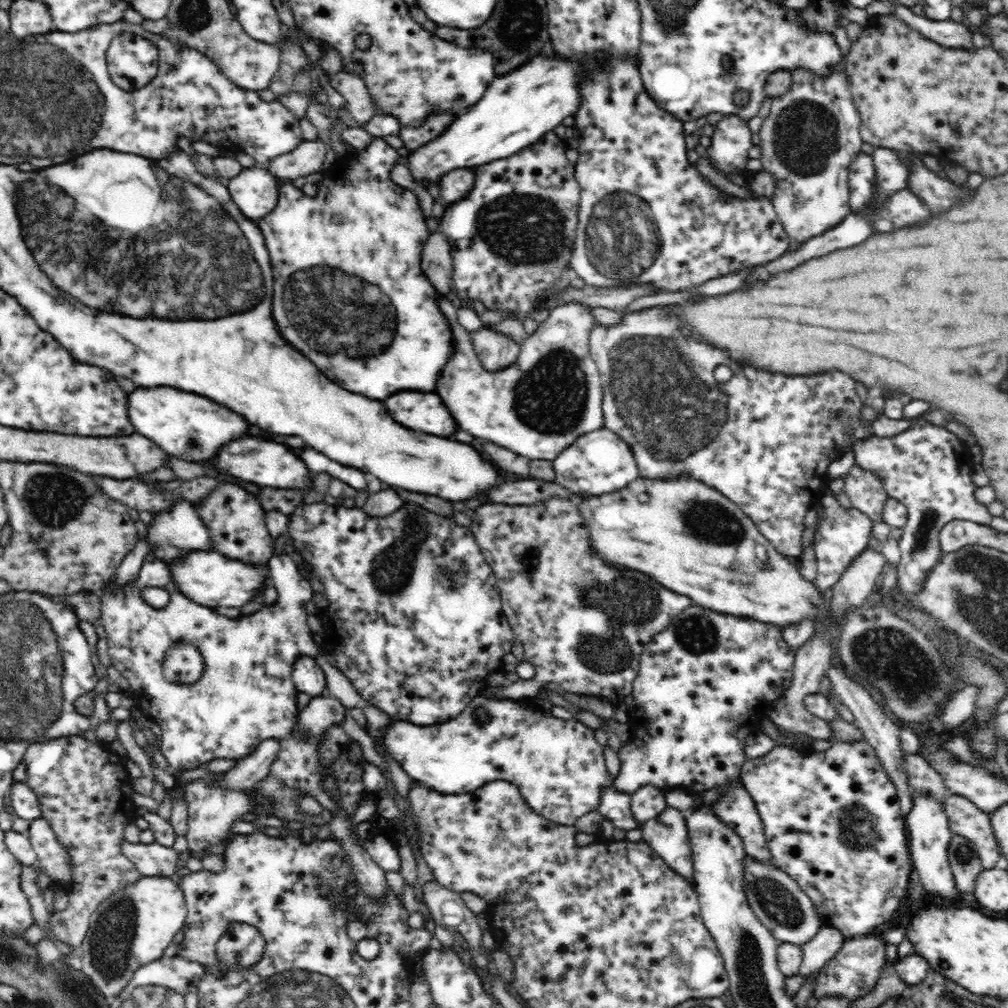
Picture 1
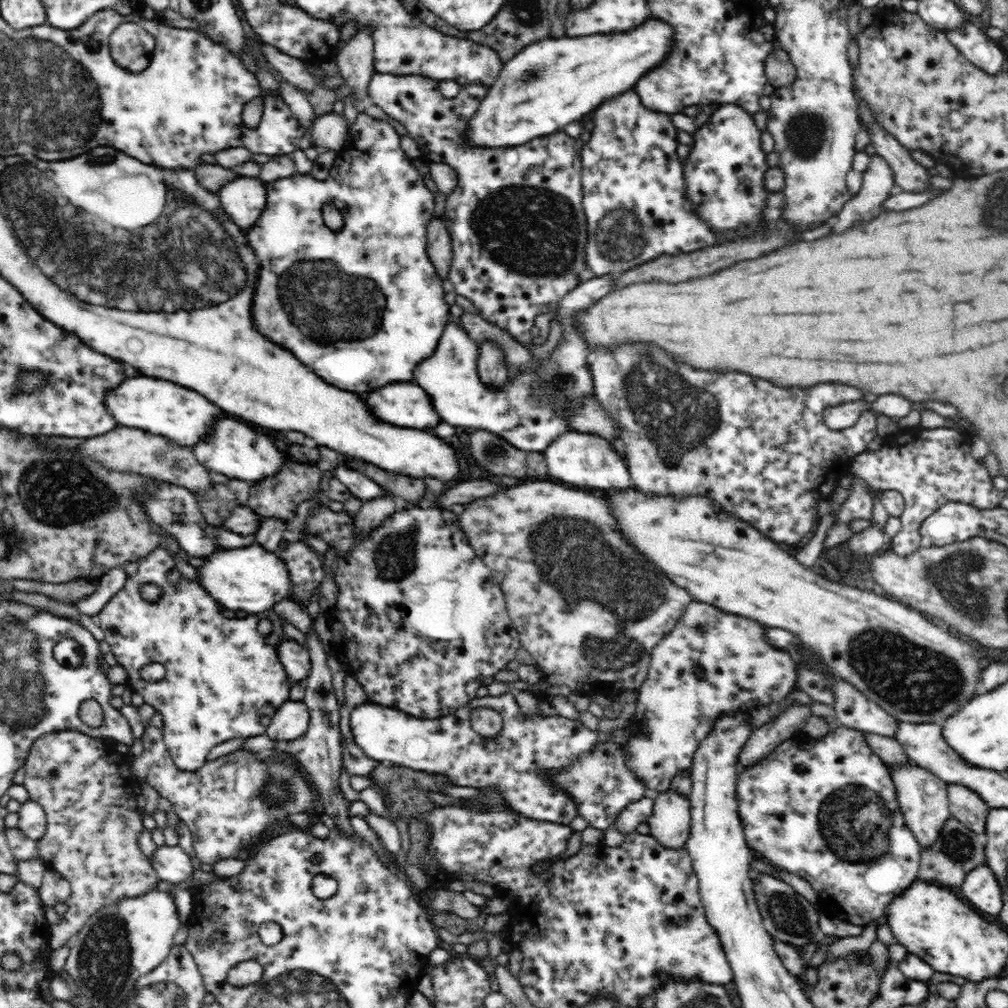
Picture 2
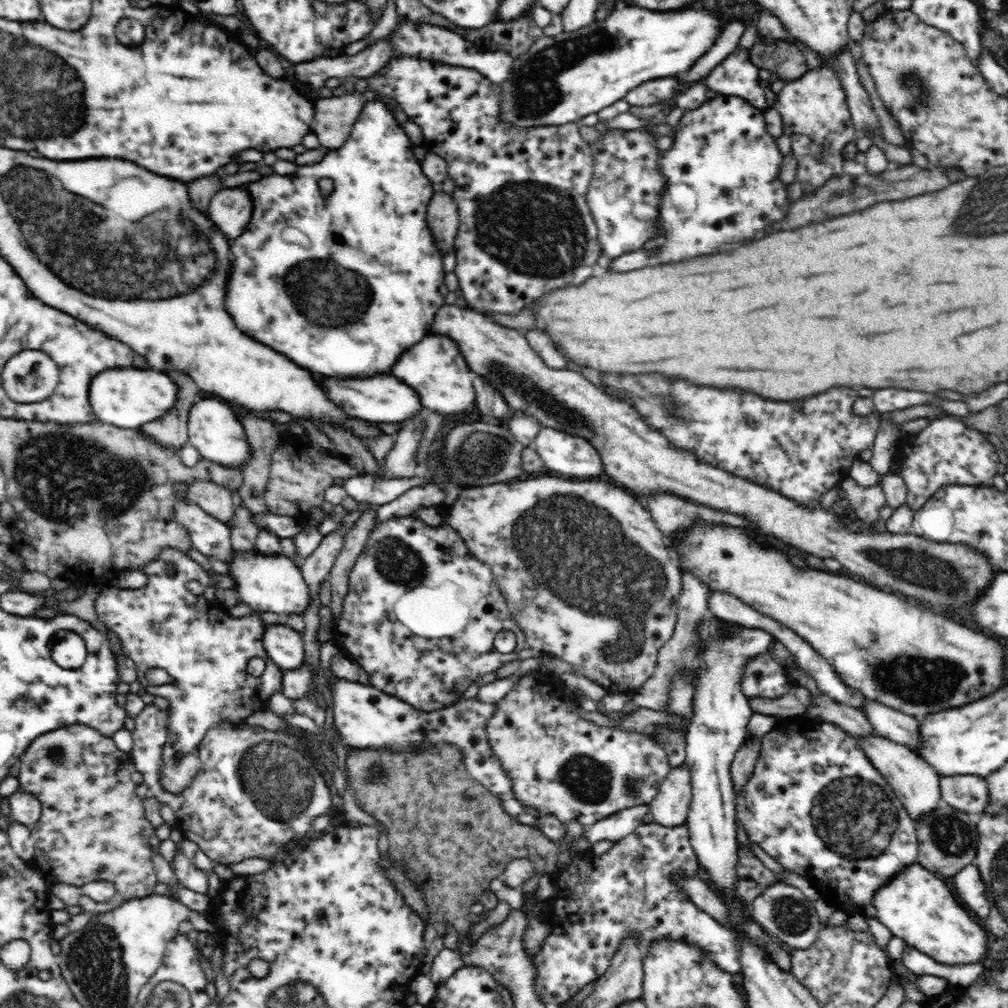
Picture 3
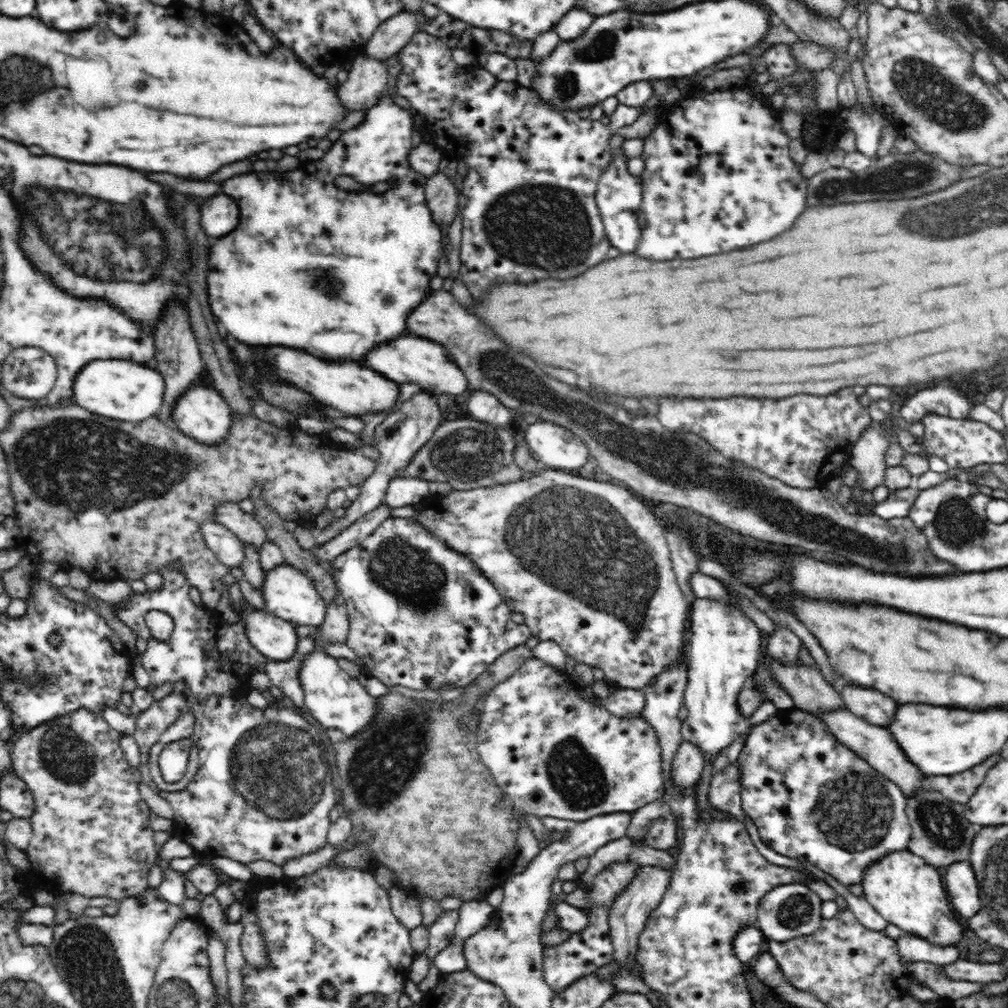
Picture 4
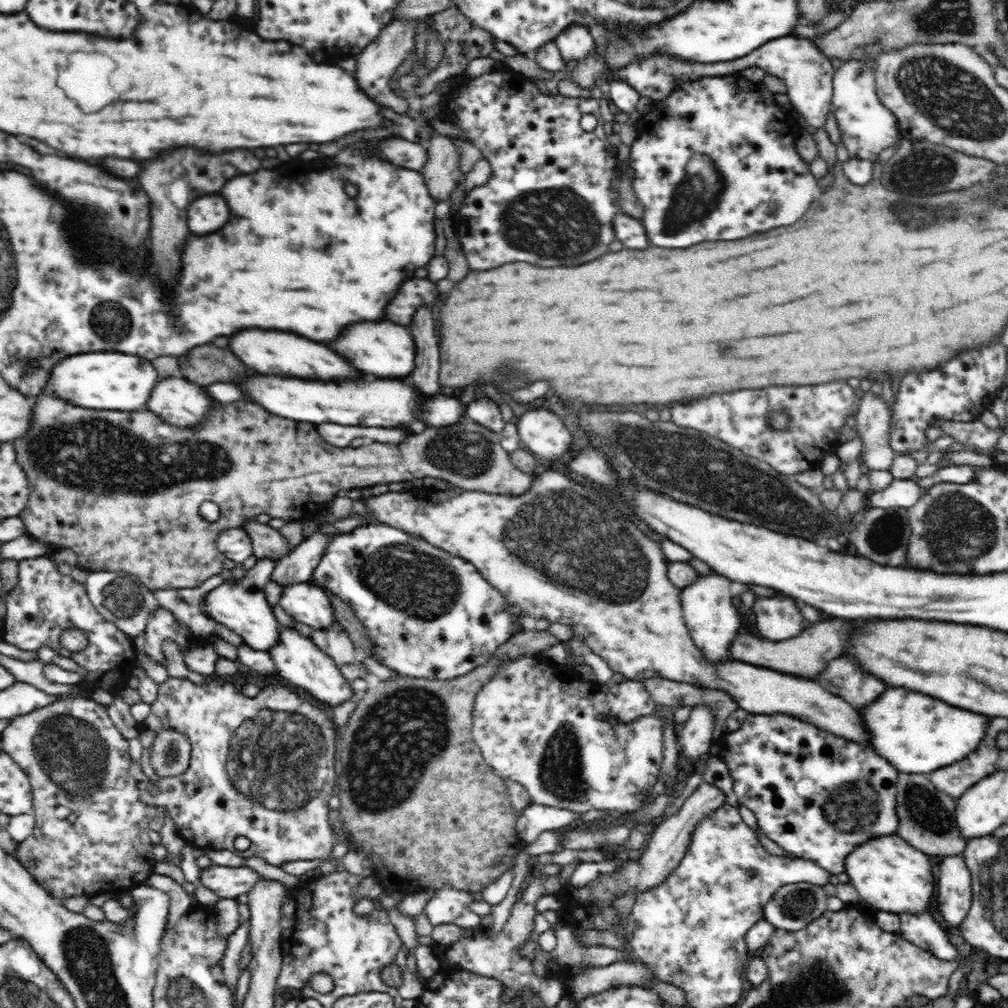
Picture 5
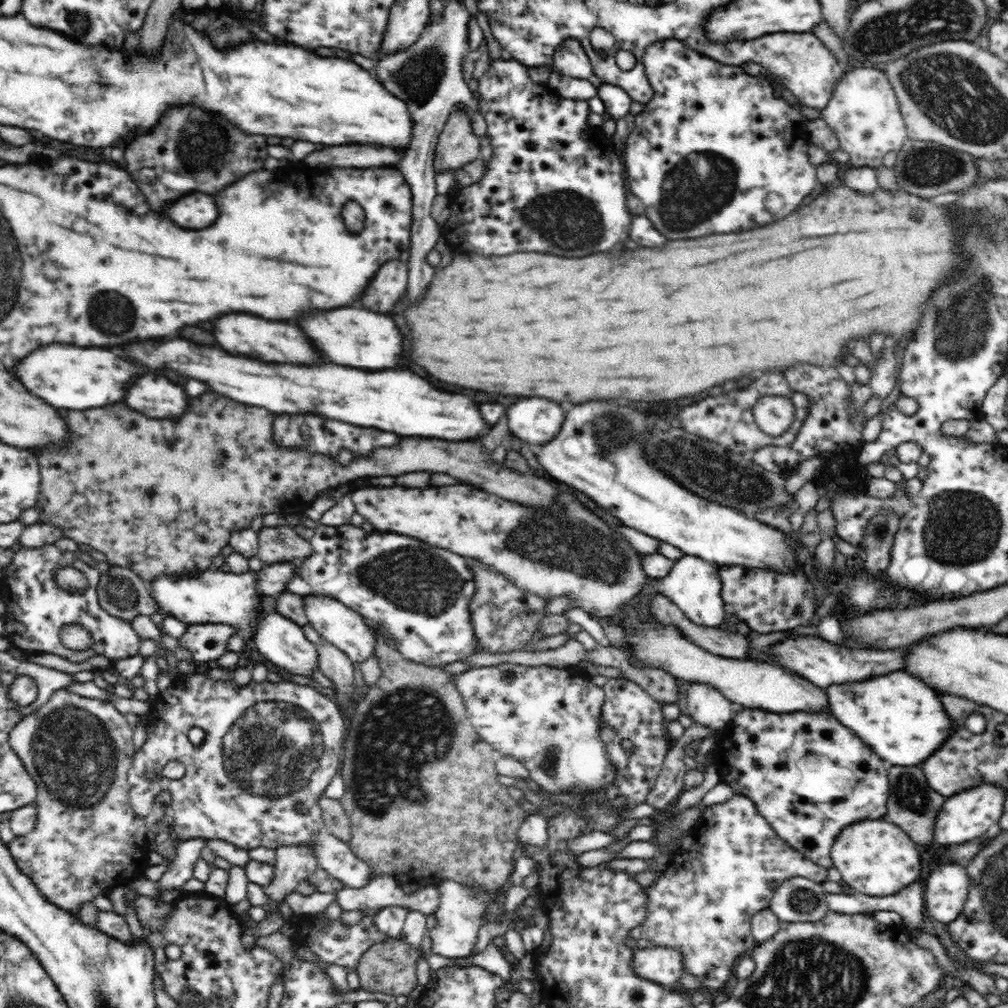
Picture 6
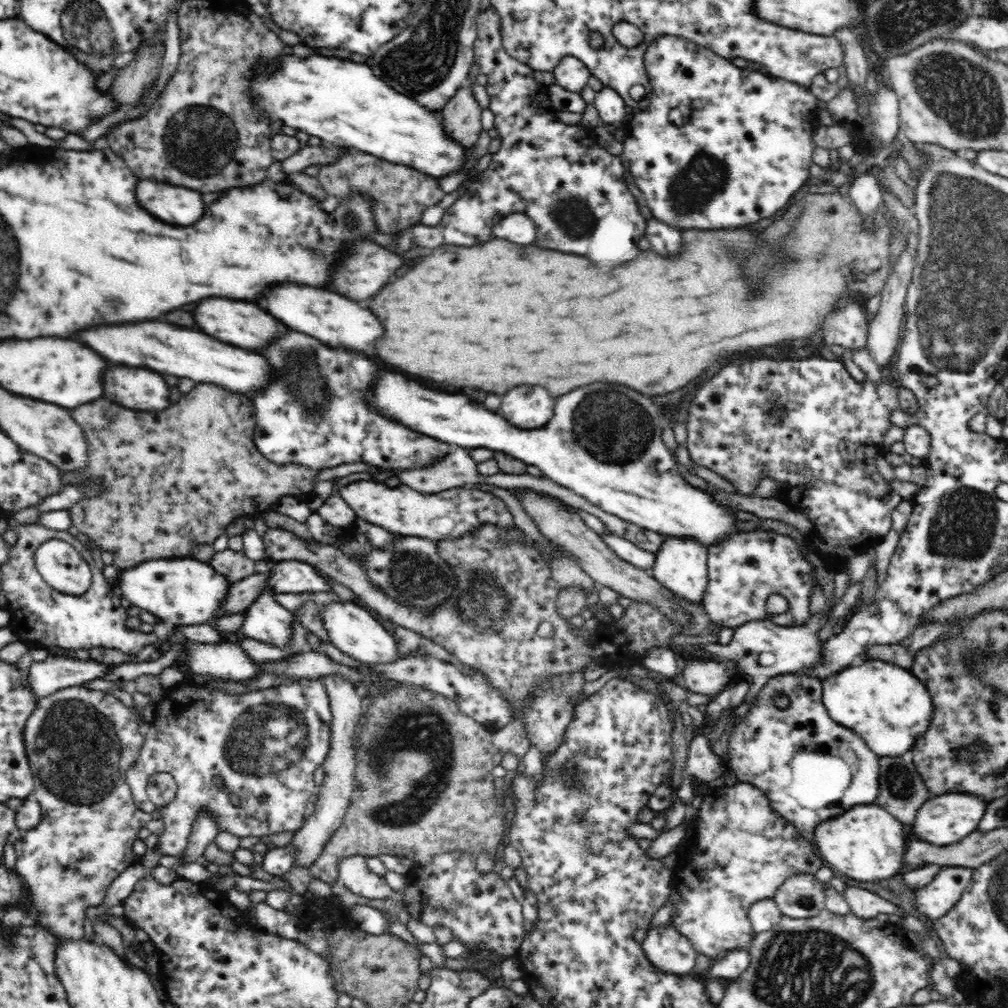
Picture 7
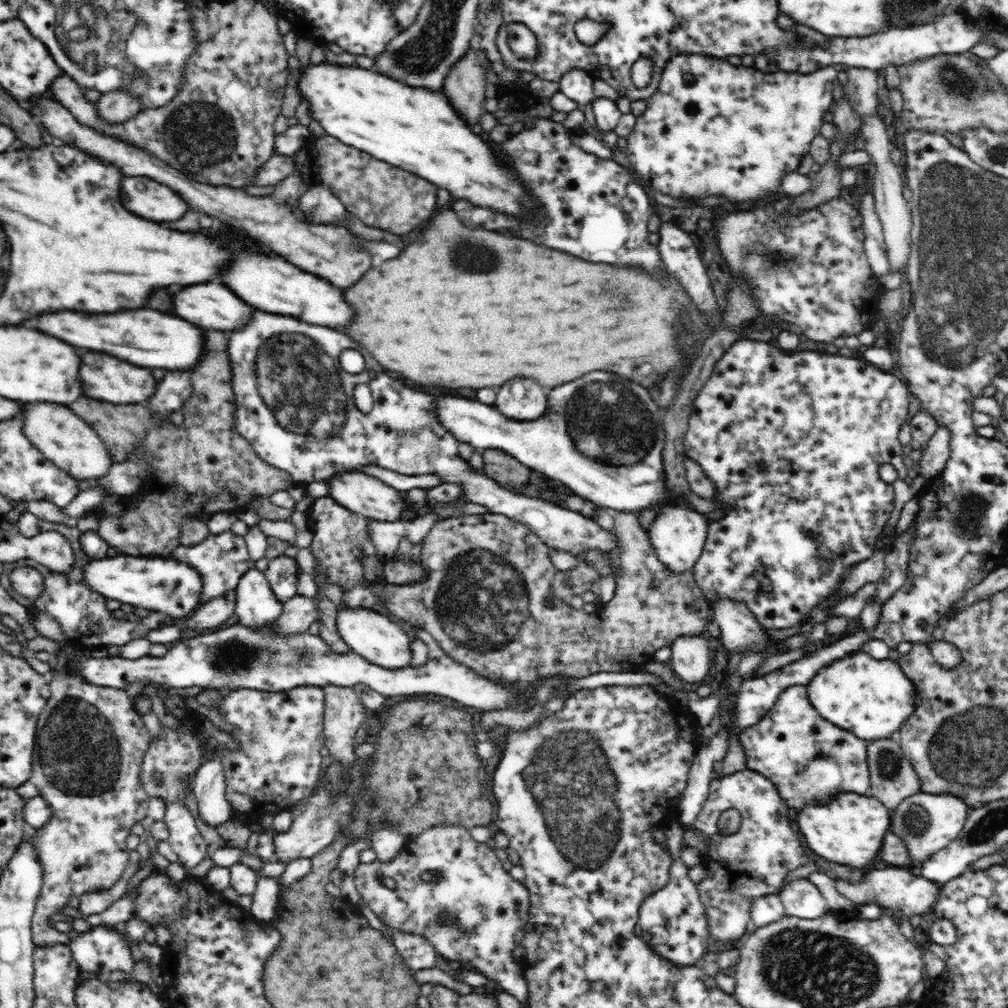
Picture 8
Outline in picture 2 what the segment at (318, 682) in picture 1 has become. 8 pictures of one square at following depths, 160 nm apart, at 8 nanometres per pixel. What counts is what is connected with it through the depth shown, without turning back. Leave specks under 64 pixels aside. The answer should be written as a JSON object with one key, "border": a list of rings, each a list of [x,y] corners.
{"border":[[[292,639],[284,640],[276,648],[280,663],[293,682],[304,683],[310,676],[311,661],[309,652],[303,645]]]}

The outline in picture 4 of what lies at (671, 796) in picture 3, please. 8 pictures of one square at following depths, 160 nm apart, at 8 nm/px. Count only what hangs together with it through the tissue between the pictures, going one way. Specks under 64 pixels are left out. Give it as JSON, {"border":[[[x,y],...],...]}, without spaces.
{"border":[[[682,740],[671,762],[669,781],[677,790],[692,791],[702,775],[704,760],[703,752],[695,744]]]}

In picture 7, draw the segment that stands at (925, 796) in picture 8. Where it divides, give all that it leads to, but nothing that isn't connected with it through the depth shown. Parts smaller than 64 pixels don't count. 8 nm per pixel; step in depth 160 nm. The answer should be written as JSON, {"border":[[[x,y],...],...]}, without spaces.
{"border":[[[941,794],[924,802],[916,814],[914,824],[909,827],[920,841],[936,846],[948,846],[976,831],[984,816],[988,802],[973,794]]]}

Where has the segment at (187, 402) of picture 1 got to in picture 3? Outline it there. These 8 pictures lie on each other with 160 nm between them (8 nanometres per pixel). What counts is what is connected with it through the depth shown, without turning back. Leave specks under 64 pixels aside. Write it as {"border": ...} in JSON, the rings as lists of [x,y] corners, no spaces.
{"border":[[[108,368],[90,382],[90,407],[97,420],[121,429],[139,429],[147,422],[158,420],[168,414],[176,404],[179,387],[168,374],[152,368]]]}

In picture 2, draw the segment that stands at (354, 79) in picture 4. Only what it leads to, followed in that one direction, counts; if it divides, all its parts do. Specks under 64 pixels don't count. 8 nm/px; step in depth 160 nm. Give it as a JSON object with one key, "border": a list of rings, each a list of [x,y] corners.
{"border":[[[334,111],[323,116],[316,117],[312,129],[312,147],[330,149],[340,152],[345,147],[348,138],[349,127],[345,116],[338,115]]]}

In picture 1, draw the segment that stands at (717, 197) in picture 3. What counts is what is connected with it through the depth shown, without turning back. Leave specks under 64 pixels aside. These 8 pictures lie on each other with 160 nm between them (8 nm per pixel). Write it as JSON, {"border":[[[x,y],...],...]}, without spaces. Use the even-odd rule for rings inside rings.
{"border":[[[724,115],[724,118],[720,120],[714,127],[714,133],[711,136],[712,141],[710,146],[706,146],[709,158],[713,160],[712,166],[720,172],[726,179],[730,181],[730,175],[733,172],[740,174],[748,185],[754,179],[755,172],[747,168],[747,162],[750,159],[748,157],[748,151],[754,146],[751,137],[752,132],[748,128],[748,120],[740,119],[734,115]],[[445,296],[437,300],[452,329],[454,354],[446,362],[442,378],[438,382],[438,394],[442,396],[446,408],[452,412],[456,424],[470,432],[476,438],[490,440],[498,446],[504,446],[520,456],[530,460],[554,460],[564,448],[568,448],[582,434],[604,428],[602,404],[605,399],[601,376],[597,364],[589,351],[589,334],[595,320],[592,308],[579,302],[568,302],[558,308],[552,308],[549,316],[537,329],[527,336],[521,345],[516,362],[507,372],[490,372],[479,361],[473,350],[472,339],[468,331],[458,322],[457,308]]]}

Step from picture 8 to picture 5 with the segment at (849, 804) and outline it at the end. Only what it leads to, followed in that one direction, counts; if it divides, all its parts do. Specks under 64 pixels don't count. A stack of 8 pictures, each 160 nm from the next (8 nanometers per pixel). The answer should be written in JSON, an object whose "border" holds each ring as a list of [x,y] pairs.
{"border":[[[897,834],[878,836],[858,844],[854,852],[844,858],[845,873],[864,905],[890,914],[920,914],[930,910],[932,898],[935,898],[936,879],[932,873],[933,864],[928,857]]]}

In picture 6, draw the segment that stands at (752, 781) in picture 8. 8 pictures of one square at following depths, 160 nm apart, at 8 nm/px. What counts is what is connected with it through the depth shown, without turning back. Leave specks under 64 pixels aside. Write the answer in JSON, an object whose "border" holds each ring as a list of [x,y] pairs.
{"border":[[[743,794],[706,807],[701,822],[707,822],[708,838],[685,837],[680,844],[680,856],[670,860],[670,870],[661,871],[654,884],[644,888],[648,897],[647,915],[636,933],[646,938],[649,946],[677,950],[683,960],[683,970],[700,980],[701,990],[722,990],[734,973],[734,964],[758,946],[759,942],[751,934],[751,918],[756,912],[769,908],[776,887],[790,878],[802,876],[823,883],[827,881],[828,870],[781,840],[766,819],[757,813],[754,803]]]}

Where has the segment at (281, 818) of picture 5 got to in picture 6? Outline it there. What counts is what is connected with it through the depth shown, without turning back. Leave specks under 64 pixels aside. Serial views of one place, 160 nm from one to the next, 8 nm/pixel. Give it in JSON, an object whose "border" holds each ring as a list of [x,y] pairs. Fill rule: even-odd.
{"border":[[[189,674],[183,676],[175,676],[171,685],[166,689],[159,691],[158,695],[152,698],[150,710],[147,715],[148,738],[142,745],[139,751],[135,752],[133,762],[127,774],[127,781],[130,783],[129,799],[132,810],[141,817],[148,816],[154,804],[154,798],[162,792],[169,792],[171,798],[171,807],[174,810],[173,829],[182,841],[192,838],[206,838],[207,840],[226,840],[241,848],[254,850],[254,848],[278,848],[284,844],[305,844],[311,846],[318,863],[318,867],[324,869],[329,875],[340,880],[343,884],[352,888],[360,888],[366,886],[374,877],[374,871],[362,859],[358,858],[352,849],[332,835],[329,828],[324,825],[321,817],[318,800],[324,793],[325,788],[332,782],[332,778],[339,773],[341,768],[341,757],[344,750],[343,742],[345,741],[346,722],[340,714],[338,705],[334,703],[330,697],[316,691],[313,687],[307,685],[298,685],[290,681],[271,682],[269,680],[256,683],[252,680],[248,686],[240,686],[234,680],[222,681],[213,680],[206,674]],[[192,728],[200,728],[206,733],[206,737],[200,744],[193,744],[188,739],[188,732]],[[170,760],[180,761],[184,765],[185,774],[179,780],[168,779],[159,775],[160,771]],[[156,772],[158,779],[153,782],[148,782],[144,779],[144,773]]]}

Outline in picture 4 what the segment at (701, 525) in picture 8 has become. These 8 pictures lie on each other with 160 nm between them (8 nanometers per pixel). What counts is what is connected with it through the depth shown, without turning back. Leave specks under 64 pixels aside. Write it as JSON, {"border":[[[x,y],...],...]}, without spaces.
{"border":[[[698,598],[692,602],[690,613],[688,613],[690,627],[688,630],[688,644],[686,645],[689,660],[687,685],[683,696],[683,704],[688,709],[687,718],[681,722],[682,740],[695,744],[702,752],[705,760],[715,760],[716,756],[728,748],[734,740],[744,735],[748,728],[766,722],[777,714],[778,709],[768,700],[765,700],[760,708],[752,716],[745,717],[738,709],[738,694],[740,690],[748,685],[748,682],[757,670],[762,660],[764,634],[757,625],[740,610],[722,601],[714,601]]]}

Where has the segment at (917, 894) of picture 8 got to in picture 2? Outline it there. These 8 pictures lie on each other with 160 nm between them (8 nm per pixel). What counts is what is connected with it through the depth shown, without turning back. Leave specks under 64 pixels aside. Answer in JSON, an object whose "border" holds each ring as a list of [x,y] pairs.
{"border":[[[981,865],[974,871],[968,872],[964,882],[960,884],[960,890],[978,911],[1000,914],[1004,904],[1002,887],[988,866]]]}

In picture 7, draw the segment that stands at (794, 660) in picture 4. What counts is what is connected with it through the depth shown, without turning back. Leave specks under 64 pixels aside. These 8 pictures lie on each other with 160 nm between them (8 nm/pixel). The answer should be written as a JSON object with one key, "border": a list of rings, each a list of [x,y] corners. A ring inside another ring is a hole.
{"border":[[[753,528],[745,531],[738,530],[724,538],[722,544],[708,546],[708,589],[705,593],[702,607],[714,628],[728,627],[736,629],[745,623],[753,621],[771,621],[778,626],[806,625],[811,619],[810,597],[813,586],[817,584],[814,566],[810,564],[812,558],[804,558],[802,548],[788,535],[778,534],[775,531],[766,531]],[[770,594],[781,594],[786,597],[790,608],[783,614],[769,614],[766,612],[766,602]]]}

